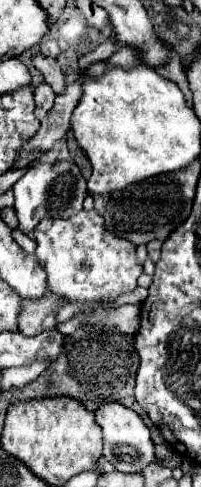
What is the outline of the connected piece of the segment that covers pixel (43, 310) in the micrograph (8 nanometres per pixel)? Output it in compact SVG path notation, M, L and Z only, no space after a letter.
M50 295L40 301L34 301L32 305L24 305L24 301L22 301L18 329L24 335L36 335L46 329L54 329L56 315L52 315L52 311L54 311L54 307L50 305Z

